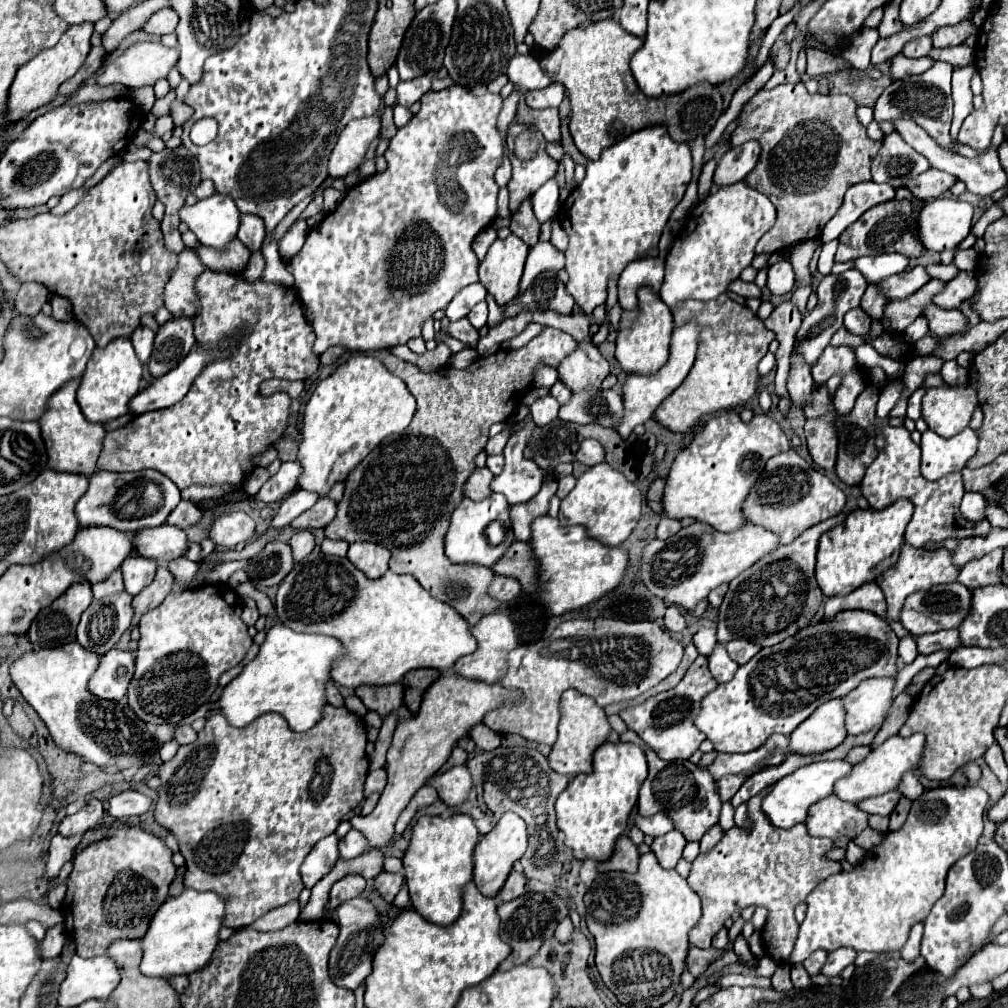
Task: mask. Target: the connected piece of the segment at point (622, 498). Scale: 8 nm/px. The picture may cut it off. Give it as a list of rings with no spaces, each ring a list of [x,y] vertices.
[[[599,463],[577,479],[577,485],[561,501],[557,519],[563,527],[583,525],[591,539],[595,537],[607,547],[613,547],[613,545],[619,547],[629,537],[629,533],[633,531],[633,527],[641,517],[641,501],[643,497],[639,489],[633,483],[629,483],[625,475],[615,471],[607,463]]]

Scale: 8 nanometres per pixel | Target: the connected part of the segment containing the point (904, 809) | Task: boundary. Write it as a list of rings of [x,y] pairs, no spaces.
[[[901,797],[901,803],[897,803],[893,815],[889,815],[889,831],[897,831],[905,823],[909,809],[911,809],[911,801],[907,797]]]

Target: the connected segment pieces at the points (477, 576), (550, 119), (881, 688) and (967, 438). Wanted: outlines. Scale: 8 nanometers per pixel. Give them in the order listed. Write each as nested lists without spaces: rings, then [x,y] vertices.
[[[545,327],[545,331],[533,341],[529,341],[525,347],[511,351],[501,349],[491,357],[479,357],[467,369],[453,369],[445,365],[439,371],[423,373],[413,363],[401,361],[395,355],[387,355],[383,359],[385,367],[393,375],[401,377],[411,395],[417,399],[415,419],[403,433],[383,439],[381,445],[377,445],[367,455],[367,459],[357,465],[357,469],[349,475],[349,479],[345,481],[345,495],[337,505],[337,515],[325,527],[325,537],[345,539],[347,543],[373,541],[377,545],[387,547],[391,551],[391,571],[413,575],[425,591],[457,609],[457,613],[465,617],[469,625],[475,625],[483,615],[499,609],[501,603],[493,601],[487,593],[487,587],[493,579],[493,571],[489,567],[455,565],[447,559],[443,551],[443,537],[449,529],[449,515],[463,499],[463,485],[475,469],[475,455],[485,448],[491,425],[505,421],[513,413],[525,391],[531,389],[535,365],[547,363],[551,367],[557,367],[561,359],[567,357],[575,347],[577,341],[573,337],[565,335],[559,329]]]
[[[521,95],[517,117],[525,123],[533,123],[547,141],[551,143],[561,143],[561,123],[559,123],[559,111],[557,109],[545,109],[545,111],[535,111],[529,109],[525,103],[525,95]]]
[[[887,677],[867,679],[843,697],[847,735],[861,735],[885,723],[891,709],[893,685],[895,679]]]
[[[967,427],[955,437],[941,437],[927,429],[921,437],[921,475],[929,481],[937,481],[947,473],[961,471],[977,451],[977,433]]]

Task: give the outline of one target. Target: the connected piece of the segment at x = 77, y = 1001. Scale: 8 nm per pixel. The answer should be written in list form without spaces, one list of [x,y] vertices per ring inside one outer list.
[[[75,955],[67,965],[67,979],[61,983],[59,1005],[77,1007],[89,999],[105,999],[117,987],[121,975],[107,955],[83,959]]]

